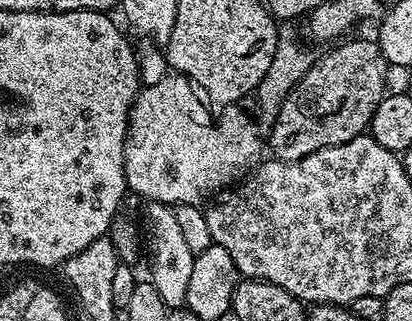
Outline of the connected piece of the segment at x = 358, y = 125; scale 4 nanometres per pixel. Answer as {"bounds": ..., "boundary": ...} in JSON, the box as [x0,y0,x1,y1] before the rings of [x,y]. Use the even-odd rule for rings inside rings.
{"bounds":[268,38,388,162],"boundary":[[[354,38],[351,42],[343,41],[341,44],[343,46],[338,46],[335,50],[330,50],[326,55],[319,57],[315,61],[314,65],[310,67],[307,74],[299,80],[299,82],[286,93],[286,99],[282,101],[282,106],[278,110],[277,116],[272,120],[272,125],[274,126],[270,130],[270,140],[268,136],[268,146],[274,149],[273,157],[279,162],[295,162],[300,160],[304,156],[308,156],[312,152],[316,152],[320,148],[325,146],[335,146],[336,144],[344,144],[348,140],[352,140],[358,134],[363,133],[370,125],[370,116],[373,114],[374,109],[378,107],[378,102],[387,93],[388,87],[386,87],[386,70],[388,71],[388,63],[386,58],[382,54],[381,48],[378,47],[377,41],[371,40],[370,42],[366,38]]]}

